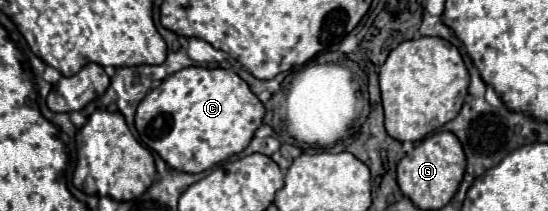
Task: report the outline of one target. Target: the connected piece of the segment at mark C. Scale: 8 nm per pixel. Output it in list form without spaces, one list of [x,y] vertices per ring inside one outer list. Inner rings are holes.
[[[186,67],[178,73],[166,77],[154,91],[150,91],[136,109],[136,129],[140,141],[156,151],[172,169],[184,173],[202,173],[212,169],[214,165],[230,159],[232,155],[242,153],[256,129],[262,125],[266,115],[260,99],[250,91],[250,87],[228,69],[206,69],[206,67]]]

